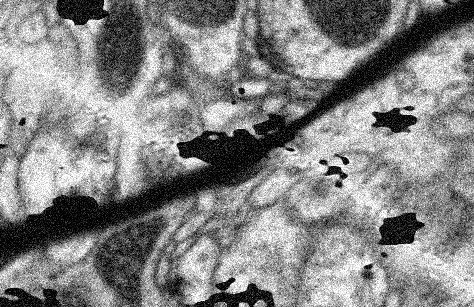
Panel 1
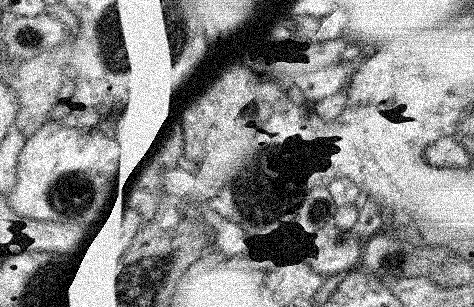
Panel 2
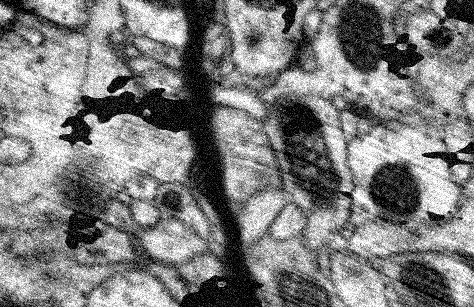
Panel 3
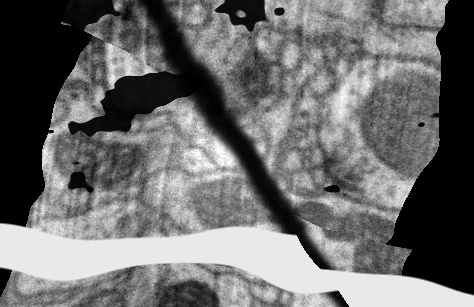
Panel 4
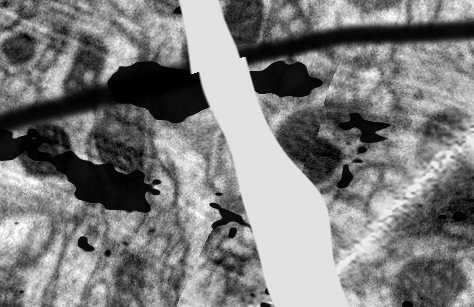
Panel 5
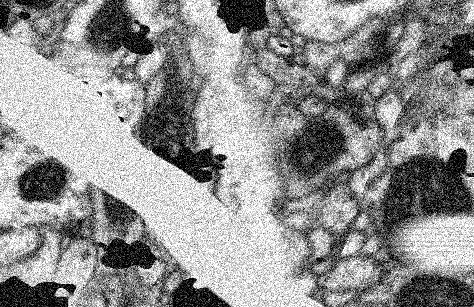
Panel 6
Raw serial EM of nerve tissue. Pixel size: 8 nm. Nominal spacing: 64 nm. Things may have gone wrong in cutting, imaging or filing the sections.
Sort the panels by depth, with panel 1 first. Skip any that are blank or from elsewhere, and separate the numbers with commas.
1, 2, 3, 4, 5, 6

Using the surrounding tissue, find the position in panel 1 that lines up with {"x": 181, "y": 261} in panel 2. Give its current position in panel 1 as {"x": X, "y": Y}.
{"x": 165, "y": 230}

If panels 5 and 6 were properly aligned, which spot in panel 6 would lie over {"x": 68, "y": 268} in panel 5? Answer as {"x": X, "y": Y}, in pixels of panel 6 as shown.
{"x": 67, "y": 273}

